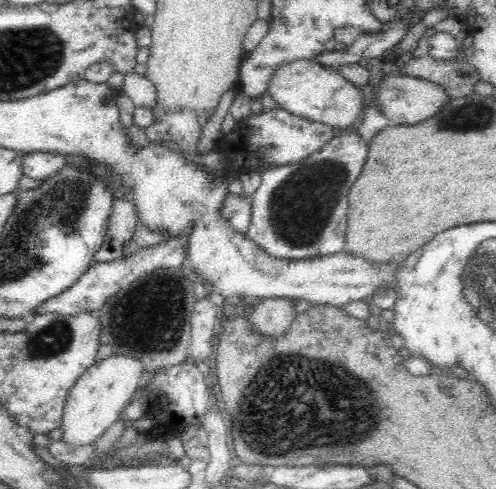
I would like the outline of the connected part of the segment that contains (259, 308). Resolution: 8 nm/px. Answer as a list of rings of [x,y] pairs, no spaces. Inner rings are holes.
[[[266,298],[255,302],[254,312],[249,315],[252,330],[265,338],[282,338],[295,319],[296,307],[290,298]]]

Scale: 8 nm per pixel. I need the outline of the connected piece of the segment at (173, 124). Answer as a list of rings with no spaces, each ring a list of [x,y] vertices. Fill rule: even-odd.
[[[179,109],[167,113],[158,123],[146,129],[145,133],[151,141],[176,142],[184,154],[191,157],[198,154],[201,129],[194,110]]]

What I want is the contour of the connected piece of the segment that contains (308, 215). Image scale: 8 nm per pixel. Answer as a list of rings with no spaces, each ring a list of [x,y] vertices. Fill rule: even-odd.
[[[338,132],[321,150],[300,162],[262,171],[261,184],[251,196],[251,226],[245,235],[280,260],[306,260],[344,250],[348,191],[364,166],[368,150],[357,132]]]

